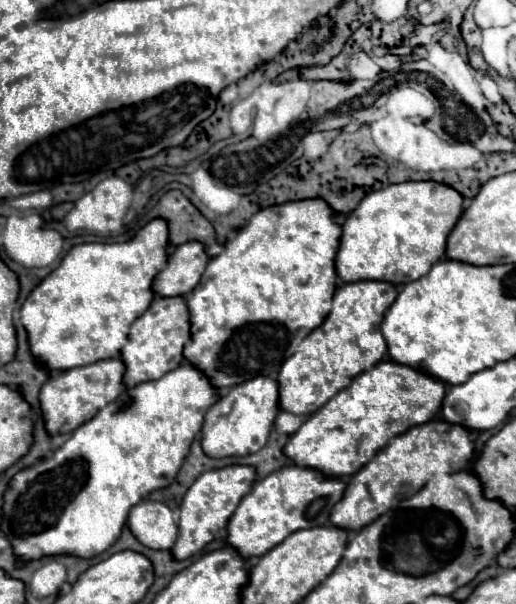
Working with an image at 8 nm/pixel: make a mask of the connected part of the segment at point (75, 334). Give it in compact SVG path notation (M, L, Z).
M153 219L127 243L85 243L73 247L63 257L59 267L29 293L21 307L21 323L27 331L33 359L49 371L67 371L71 367L95 363L99 359L119 357L131 323L143 315L143 311L147 311L155 297L151 281L167 265L165 249L167 223L163 223L163 219Z

